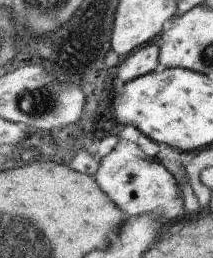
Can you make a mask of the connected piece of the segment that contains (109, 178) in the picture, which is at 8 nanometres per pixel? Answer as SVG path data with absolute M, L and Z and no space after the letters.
M121 138L117 147L101 158L95 178L105 193L128 217L153 212L162 215L166 224L169 220L180 218L184 213L184 204L172 201L177 194L174 176L156 157L146 154L137 142Z

